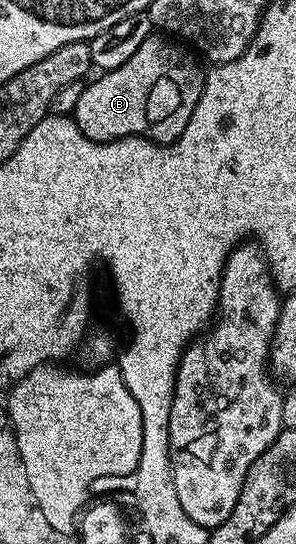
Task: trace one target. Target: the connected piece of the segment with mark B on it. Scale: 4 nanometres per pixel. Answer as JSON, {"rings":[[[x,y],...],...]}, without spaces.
{"rings":[[[150,35],[127,63],[117,69],[102,72],[98,81],[90,80],[82,88],[71,116],[79,131],[87,135],[87,139],[104,143],[124,137],[146,137],[149,141],[156,141],[158,145],[172,145],[181,138],[199,103],[201,92],[205,89],[205,73],[193,62],[194,54],[188,48],[182,47],[176,40],[157,36],[161,35]]]}

